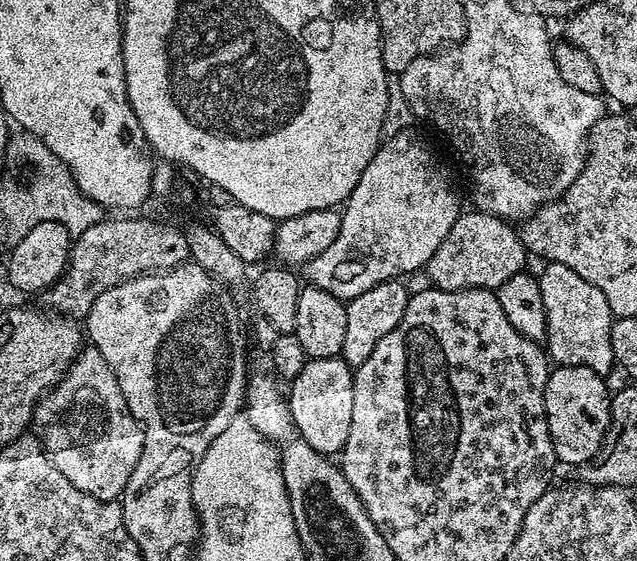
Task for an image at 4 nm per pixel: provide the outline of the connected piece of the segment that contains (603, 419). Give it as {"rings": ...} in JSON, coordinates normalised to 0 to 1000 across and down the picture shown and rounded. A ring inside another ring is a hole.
{"rings":[[[874,652],[863,658],[856,693],[856,740],[868,786],[868,806],[876,825],[889,824],[895,834],[904,834],[929,825],[937,815],[937,804],[942,802],[950,774],[956,766],[959,695],[950,690],[950,679],[945,668],[928,663],[928,656],[915,652]]]}

